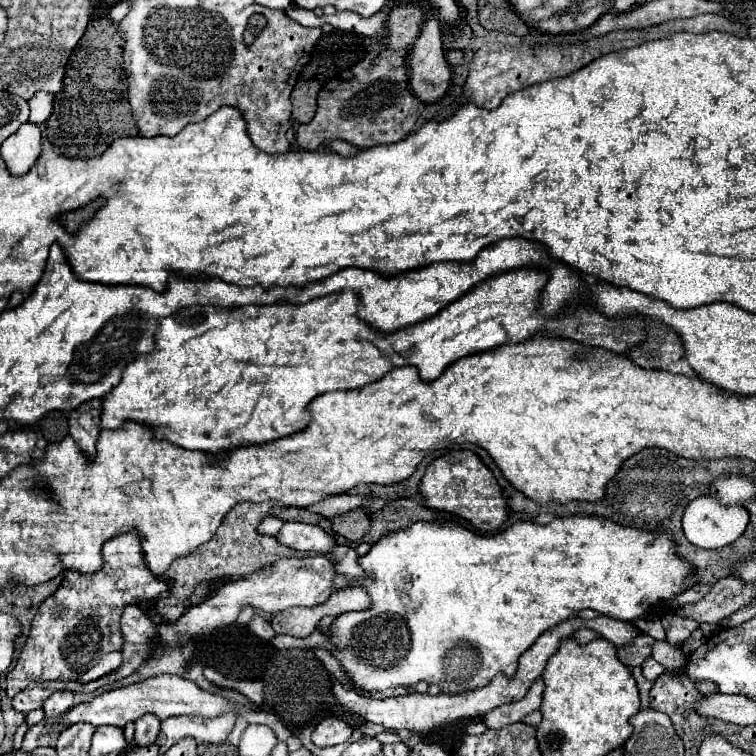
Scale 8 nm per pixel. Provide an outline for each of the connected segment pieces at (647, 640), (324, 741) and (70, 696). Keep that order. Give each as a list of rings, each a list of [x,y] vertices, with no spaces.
[[[642,633],[640,639],[636,639],[636,643],[632,643],[630,647],[618,647],[618,657],[622,659],[622,663],[628,669],[634,669],[634,667],[642,665],[642,661],[646,657],[650,657],[652,643],[654,643],[654,639],[650,635],[646,635],[646,633]]]
[[[326,717],[312,731],[312,741],[316,747],[340,745],[340,743],[346,743],[350,739],[352,731],[354,729],[346,721],[336,719],[336,717]]]
[[[58,691],[58,693],[50,695],[42,705],[44,717],[52,719],[52,717],[62,715],[64,711],[68,711],[72,707],[72,701],[74,701],[74,693],[70,693],[70,691]]]

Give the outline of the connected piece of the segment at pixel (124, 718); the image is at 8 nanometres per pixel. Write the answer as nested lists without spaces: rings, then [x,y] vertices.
[[[158,675],[154,679],[124,687],[124,689],[116,689],[116,691],[108,691],[102,693],[98,697],[94,697],[88,703],[80,703],[76,707],[72,707],[66,713],[66,721],[68,725],[74,723],[92,723],[92,725],[114,725],[114,727],[124,727],[128,721],[136,721],[146,713],[156,715],[158,719],[168,719],[174,715],[200,715],[200,717],[216,717],[222,715],[226,711],[234,711],[236,713],[236,705],[232,705],[230,701],[226,701],[224,697],[212,695],[208,691],[202,691],[196,683],[180,677],[180,675]]]

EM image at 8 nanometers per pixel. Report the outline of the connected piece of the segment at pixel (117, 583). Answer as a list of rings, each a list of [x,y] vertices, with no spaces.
[[[136,531],[118,535],[104,543],[104,569],[92,575],[64,571],[64,581],[38,609],[30,637],[18,657],[16,667],[6,677],[6,695],[12,699],[32,681],[78,681],[102,655],[120,651],[124,637],[120,635],[120,617],[126,605],[140,605],[168,591],[168,583],[152,575],[148,569]]]

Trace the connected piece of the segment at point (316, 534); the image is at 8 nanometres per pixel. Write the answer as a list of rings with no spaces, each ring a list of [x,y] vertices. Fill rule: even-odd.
[[[284,523],[276,535],[278,543],[284,543],[290,549],[298,551],[332,551],[336,547],[332,535],[328,535],[322,527],[306,525],[306,523]]]

